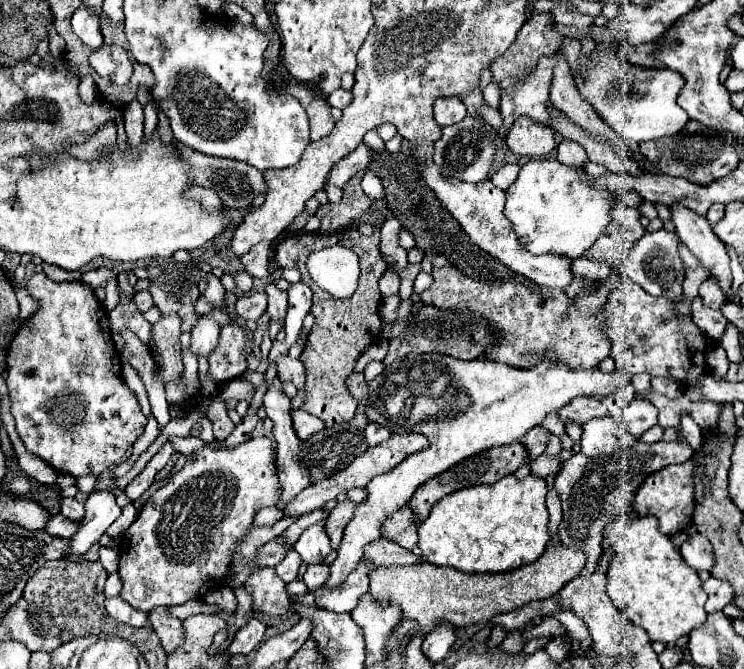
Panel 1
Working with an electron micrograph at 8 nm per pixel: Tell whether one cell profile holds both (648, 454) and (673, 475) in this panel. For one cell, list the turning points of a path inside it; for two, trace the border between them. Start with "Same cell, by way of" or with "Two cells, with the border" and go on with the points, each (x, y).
Two cells, with the border (631, 505), (636, 490), (649, 475), (663, 467), (668, 467), (672, 464), (683, 464), (692, 460)

